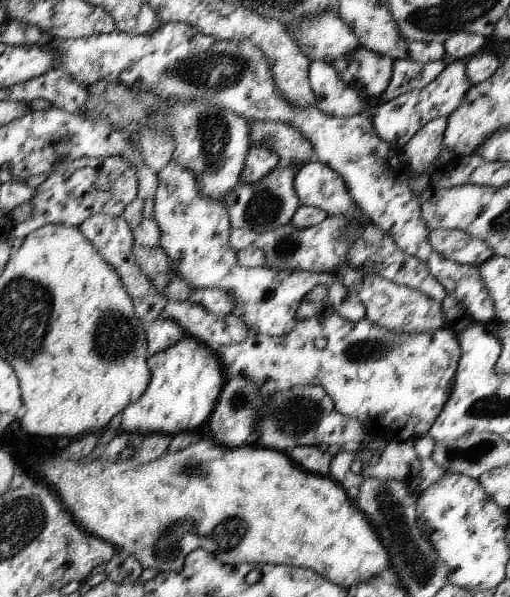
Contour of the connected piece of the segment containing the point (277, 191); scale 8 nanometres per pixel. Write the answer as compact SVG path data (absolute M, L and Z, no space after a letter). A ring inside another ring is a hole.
M279 163L271 173L252 184L246 184L240 179L223 201L232 229L245 228L262 234L264 231L273 231L279 226L289 224L300 206L294 188L294 177L298 168L293 164Z

